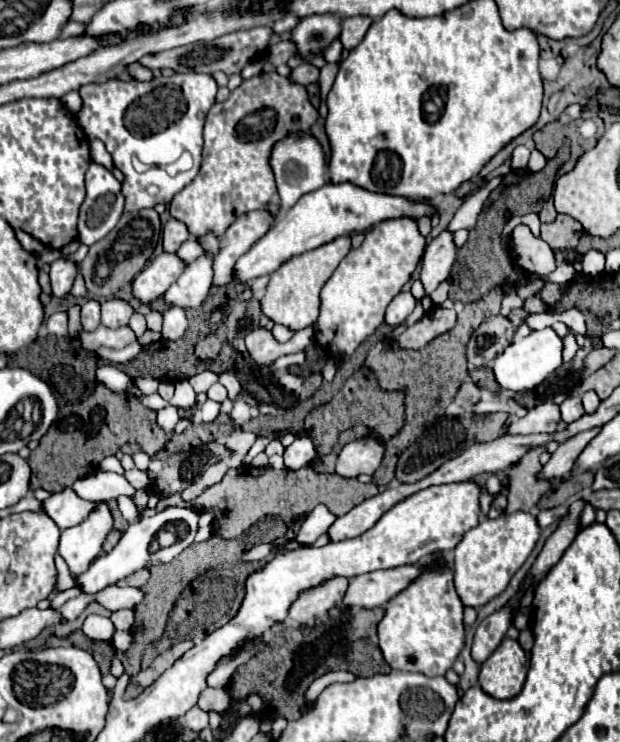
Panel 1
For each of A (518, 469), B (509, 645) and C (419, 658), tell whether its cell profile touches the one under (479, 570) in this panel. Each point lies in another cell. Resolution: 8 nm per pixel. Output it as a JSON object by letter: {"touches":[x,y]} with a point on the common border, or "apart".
{"A":{"touches":[518,511]},"B":"apart","C":{"touches":[454,585]}}

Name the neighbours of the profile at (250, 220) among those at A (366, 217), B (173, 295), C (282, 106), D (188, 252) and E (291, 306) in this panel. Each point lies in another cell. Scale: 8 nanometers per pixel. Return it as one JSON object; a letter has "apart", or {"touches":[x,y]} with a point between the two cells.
{"A":{"touches":[249,248]},"B":{"touches":[213,269]},"C":{"touches":[230,225]},"D":{"touches":[200,244]},"E":"apart"}

